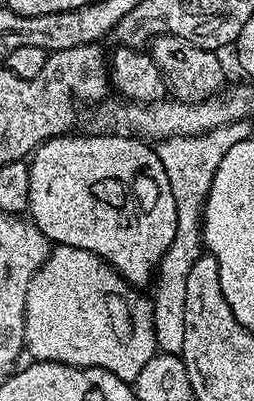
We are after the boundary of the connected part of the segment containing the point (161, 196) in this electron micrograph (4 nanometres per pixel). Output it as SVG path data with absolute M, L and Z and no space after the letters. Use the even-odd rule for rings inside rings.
M85 131L79 137L49 137L29 158L32 191L28 191L29 220L54 245L80 247L102 257L128 285L149 286L161 257L176 235L176 199L155 150L145 140L115 133ZM110 145L114 145L114 193L110 189Z

